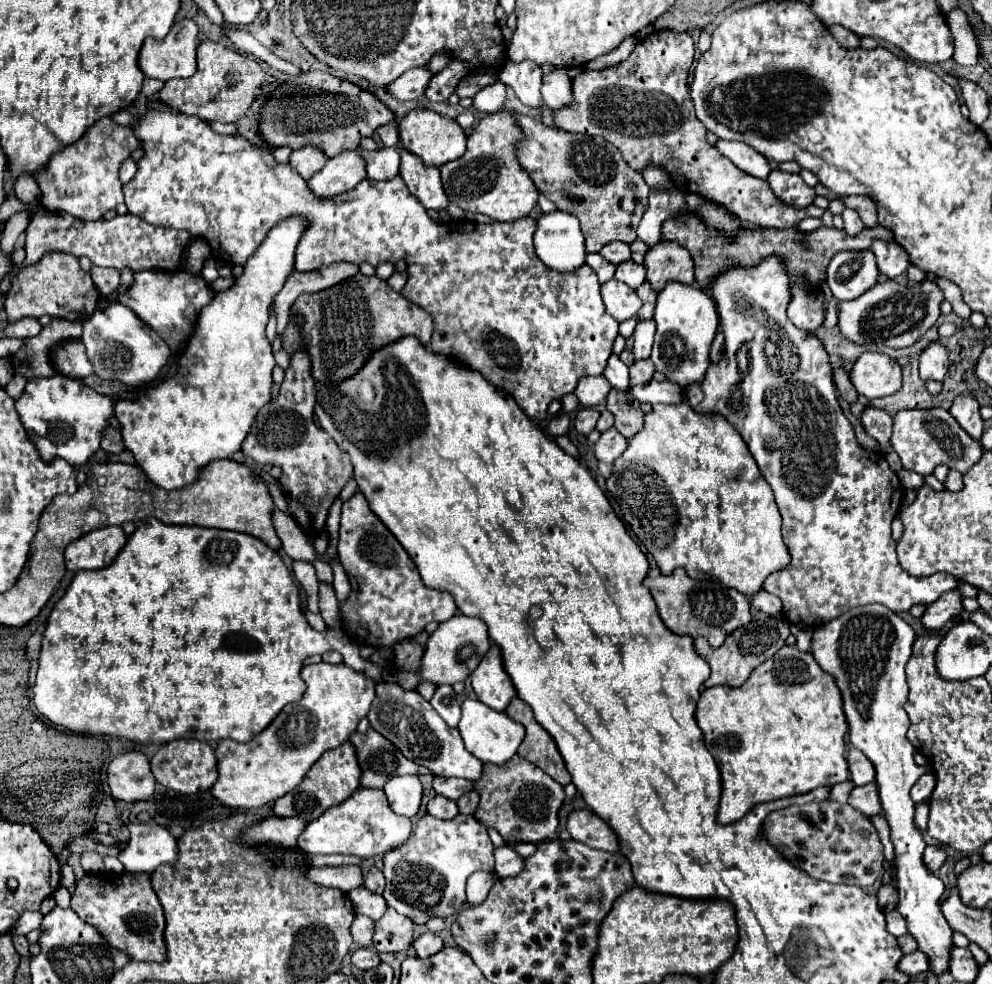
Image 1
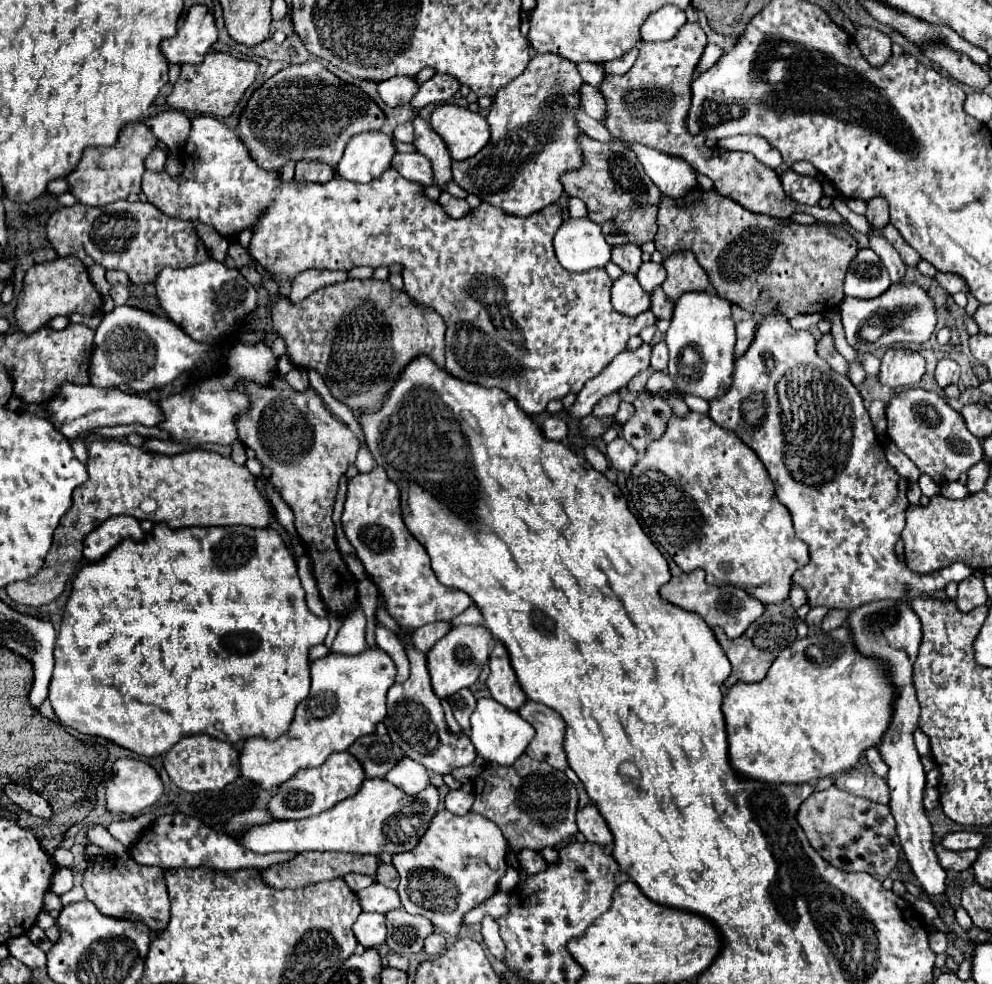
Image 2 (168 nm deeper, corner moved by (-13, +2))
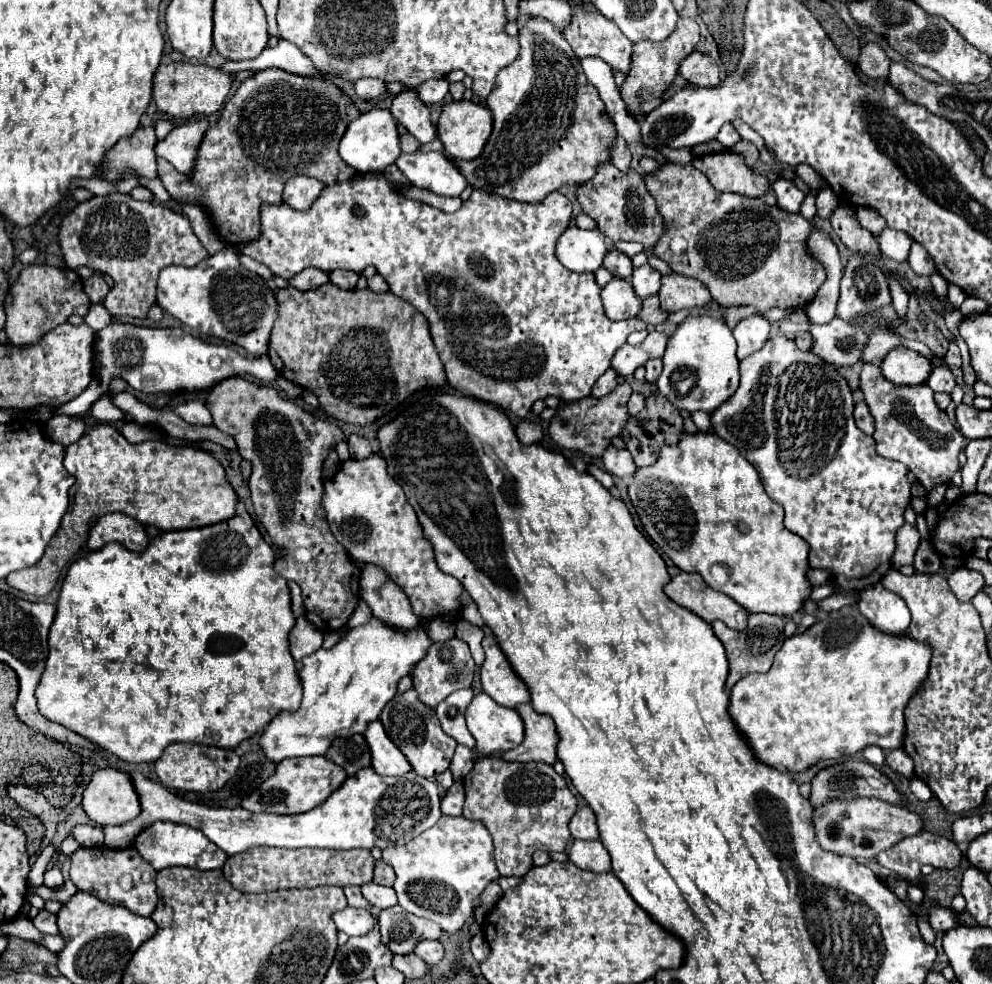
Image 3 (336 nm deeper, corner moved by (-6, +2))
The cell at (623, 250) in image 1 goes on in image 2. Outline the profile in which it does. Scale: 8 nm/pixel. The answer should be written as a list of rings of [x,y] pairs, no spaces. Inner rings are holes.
[[[622,244],[622,246],[614,246],[612,248],[612,262],[618,264],[624,272],[636,274],[636,270],[642,264],[642,252],[640,246],[636,244]]]

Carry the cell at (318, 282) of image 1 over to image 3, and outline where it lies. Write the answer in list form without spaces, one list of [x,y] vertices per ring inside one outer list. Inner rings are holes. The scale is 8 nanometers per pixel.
[[[305,268],[289,280],[289,286],[305,292],[305,290],[315,290],[317,286],[321,286],[325,282],[329,282],[329,272],[317,270],[317,268]]]

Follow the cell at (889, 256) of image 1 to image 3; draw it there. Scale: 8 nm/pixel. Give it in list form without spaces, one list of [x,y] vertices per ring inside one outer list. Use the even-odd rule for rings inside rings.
[[[885,228],[879,236],[877,236],[877,244],[881,248],[881,252],[897,262],[903,262],[909,254],[911,248],[911,238],[905,232],[897,232],[891,228]]]

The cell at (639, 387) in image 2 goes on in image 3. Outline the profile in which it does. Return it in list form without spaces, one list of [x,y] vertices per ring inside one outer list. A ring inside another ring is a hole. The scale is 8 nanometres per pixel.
[[[623,382],[605,398],[587,396],[577,402],[567,402],[567,404],[559,406],[557,414],[553,416],[553,420],[549,424],[549,434],[551,434],[553,442],[561,448],[579,450],[591,458],[601,456],[605,446],[609,446],[609,440],[613,436],[619,436],[621,426],[625,426],[625,422],[629,418],[627,416],[627,400],[629,400],[631,392],[633,392],[631,386],[627,382]]]

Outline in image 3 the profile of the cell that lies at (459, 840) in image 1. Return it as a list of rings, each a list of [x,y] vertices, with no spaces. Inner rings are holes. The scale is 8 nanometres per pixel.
[[[441,816],[435,826],[411,842],[385,848],[383,860],[391,864],[397,874],[393,890],[397,892],[399,906],[415,916],[433,920],[447,934],[459,934],[463,924],[471,918],[479,894],[491,880],[501,876],[495,868],[489,830],[483,822],[463,816]]]

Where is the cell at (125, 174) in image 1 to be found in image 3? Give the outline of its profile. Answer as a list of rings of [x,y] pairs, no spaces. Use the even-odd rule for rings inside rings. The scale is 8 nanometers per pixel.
[[[197,120],[177,126],[165,140],[155,144],[155,156],[169,160],[181,174],[191,176],[197,162],[197,150],[203,140],[201,126],[207,126],[207,122]]]

